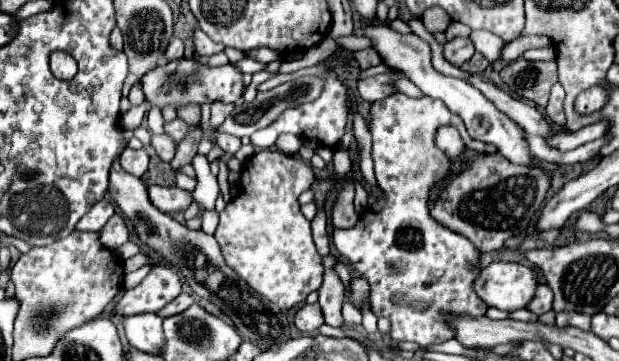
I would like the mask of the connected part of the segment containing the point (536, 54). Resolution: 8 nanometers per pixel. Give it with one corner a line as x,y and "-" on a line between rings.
543,47
543,49
529,49
529,51
525,51
523,55
521,55
523,59
543,59
543,61
547,61
547,59
555,59
555,49
553,47

